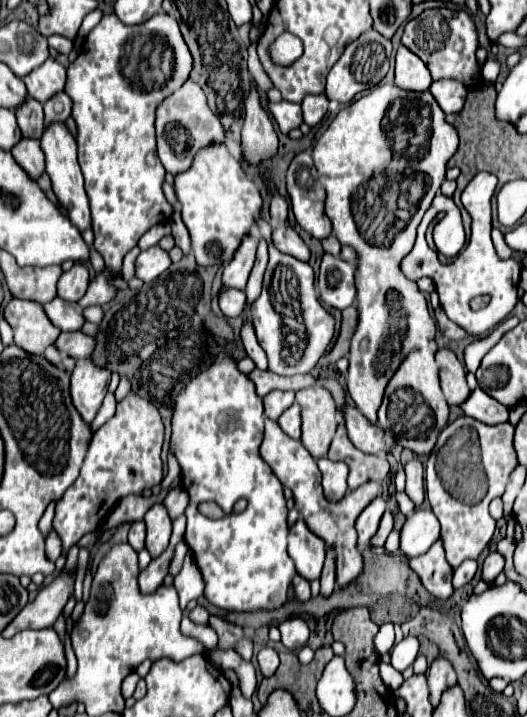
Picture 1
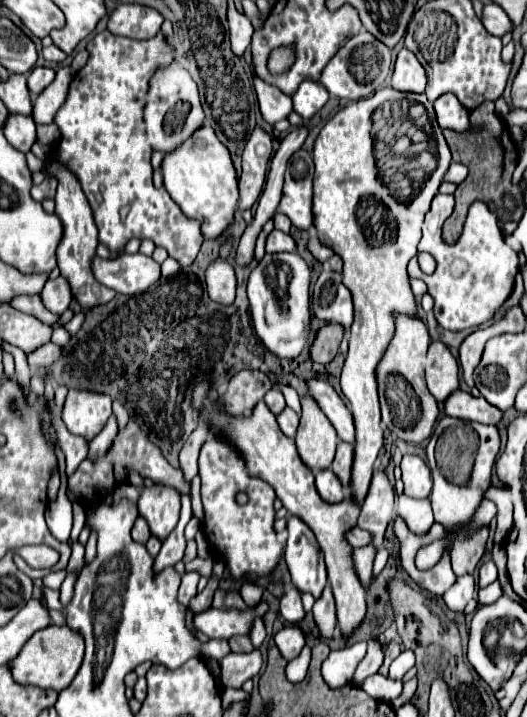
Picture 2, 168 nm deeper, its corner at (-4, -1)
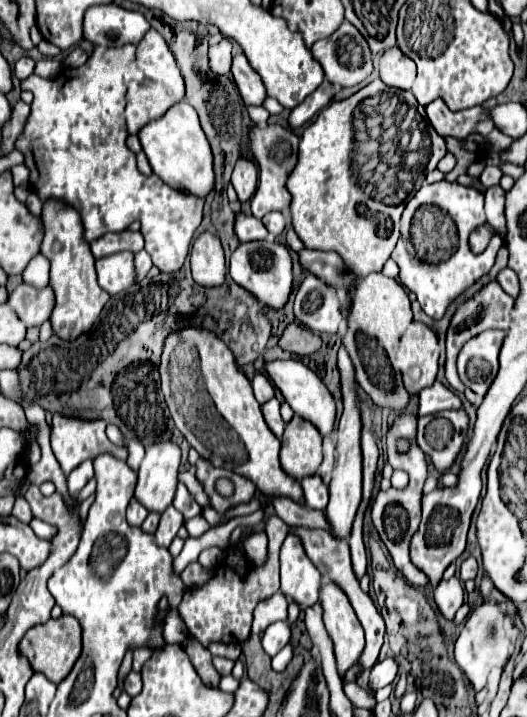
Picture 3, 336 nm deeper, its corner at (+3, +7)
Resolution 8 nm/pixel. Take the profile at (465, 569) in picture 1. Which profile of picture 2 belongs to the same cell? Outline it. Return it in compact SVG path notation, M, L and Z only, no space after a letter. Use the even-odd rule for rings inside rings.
M465 575L465 577L459 577L455 585L443 595L443 601L451 611L461 613L465 605L473 599L473 593L475 593L475 581L471 575Z

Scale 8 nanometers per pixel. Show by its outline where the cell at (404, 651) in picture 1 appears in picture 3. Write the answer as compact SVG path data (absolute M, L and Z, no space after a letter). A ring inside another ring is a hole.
M394 657L376 663L370 671L370 689L376 691L388 683L394 683L396 675L398 675L398 661Z

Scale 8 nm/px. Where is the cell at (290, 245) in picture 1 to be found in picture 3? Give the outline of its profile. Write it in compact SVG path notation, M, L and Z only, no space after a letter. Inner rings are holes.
M238 213L236 215L234 229L236 229L238 239L244 241L244 243L248 243L248 241L262 241L262 239L268 237L262 221L256 219L256 217L248 217L244 213Z

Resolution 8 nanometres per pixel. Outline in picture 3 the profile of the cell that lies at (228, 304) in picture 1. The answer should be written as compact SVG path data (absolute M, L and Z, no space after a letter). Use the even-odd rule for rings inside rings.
M202 233L192 243L192 277L202 287L218 287L226 279L226 259L220 239L214 233Z

